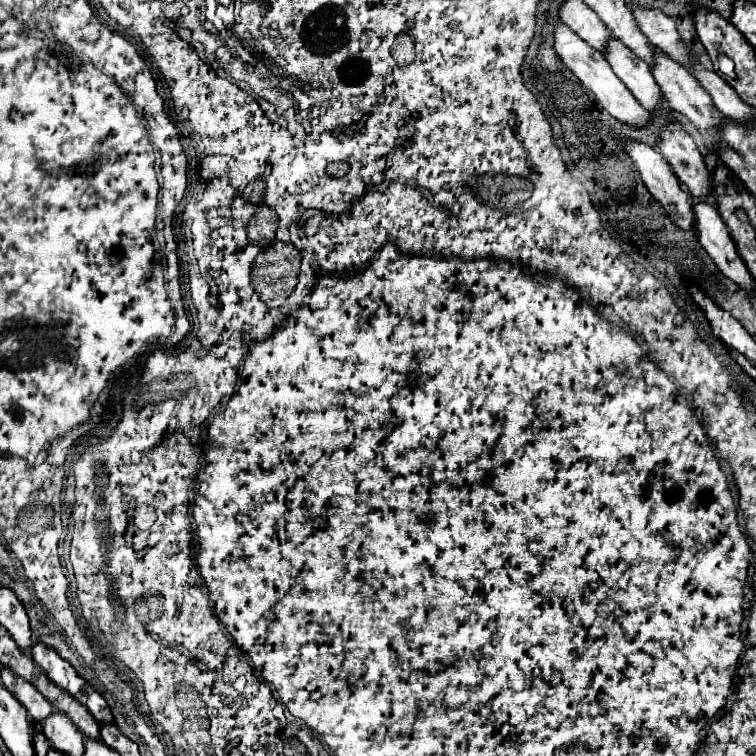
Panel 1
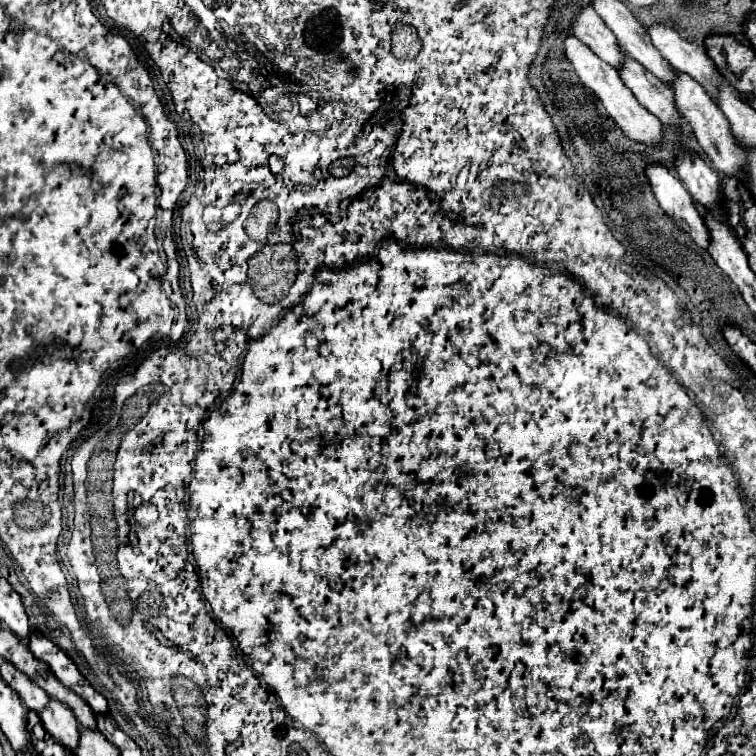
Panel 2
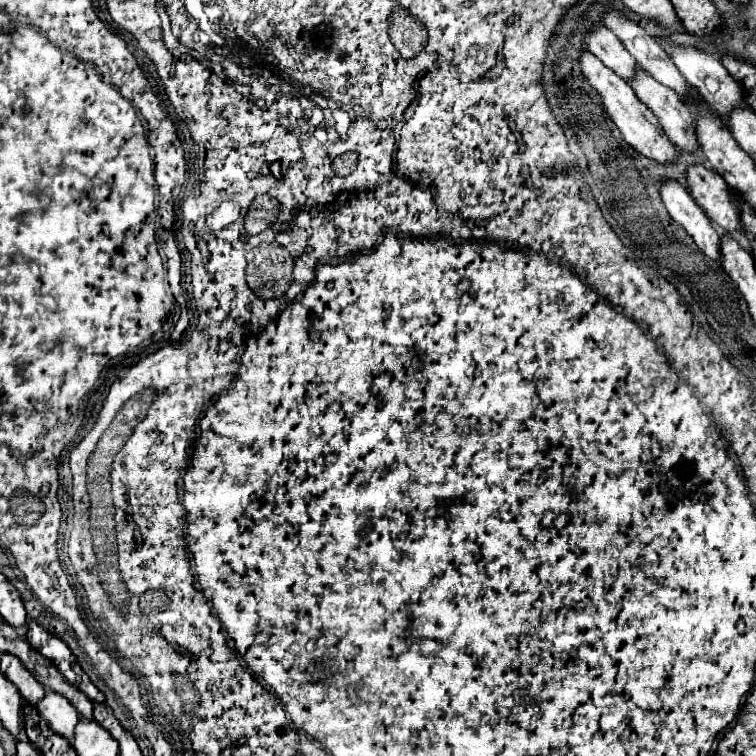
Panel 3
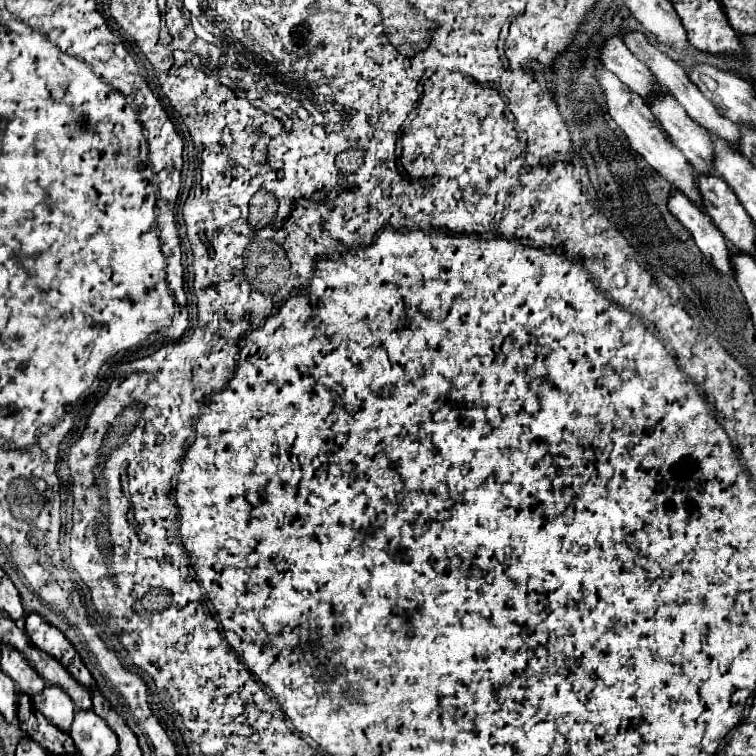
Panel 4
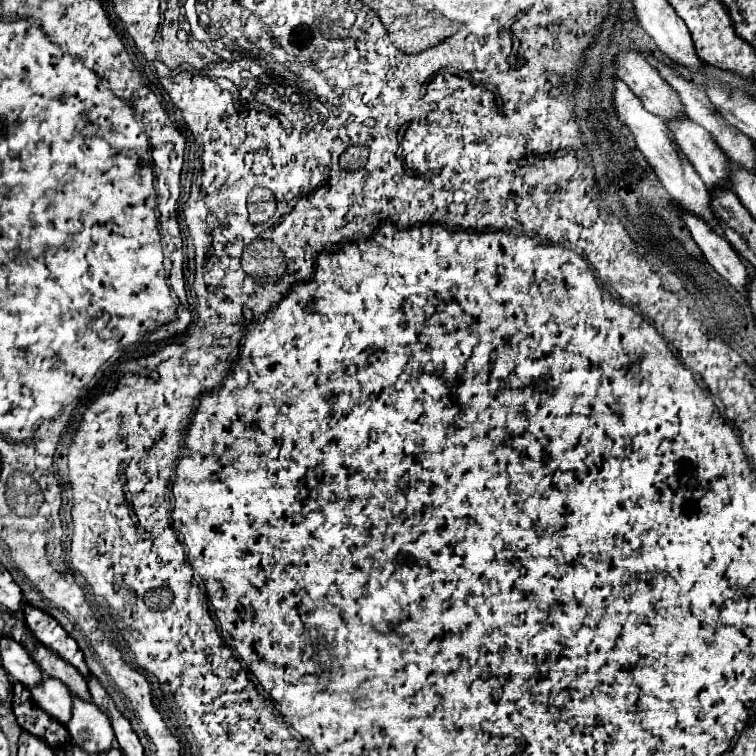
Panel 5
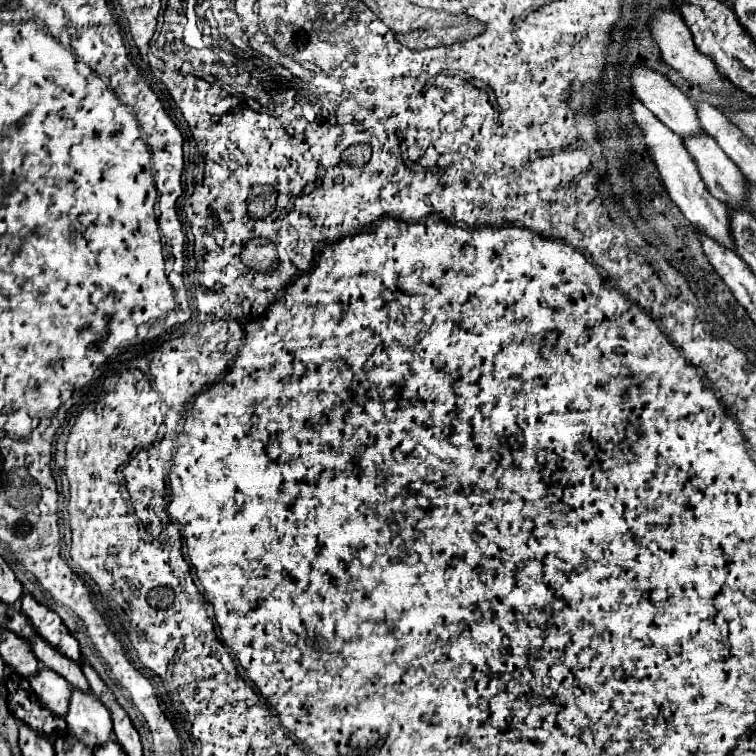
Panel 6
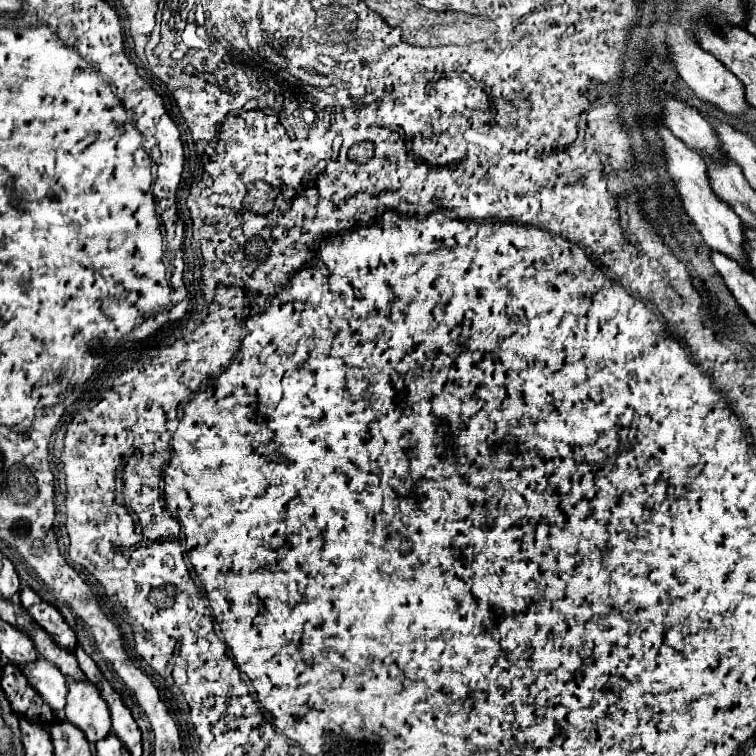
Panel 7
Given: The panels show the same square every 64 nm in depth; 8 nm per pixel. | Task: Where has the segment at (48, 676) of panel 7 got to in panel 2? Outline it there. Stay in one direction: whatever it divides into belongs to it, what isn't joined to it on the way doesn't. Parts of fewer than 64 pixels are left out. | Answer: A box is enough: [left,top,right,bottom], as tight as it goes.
[40,700,80,752]

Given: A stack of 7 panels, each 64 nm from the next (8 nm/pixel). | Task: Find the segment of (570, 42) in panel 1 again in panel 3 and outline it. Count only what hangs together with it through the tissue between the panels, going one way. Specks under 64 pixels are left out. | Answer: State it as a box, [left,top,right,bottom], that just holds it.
[578,50,676,162]

